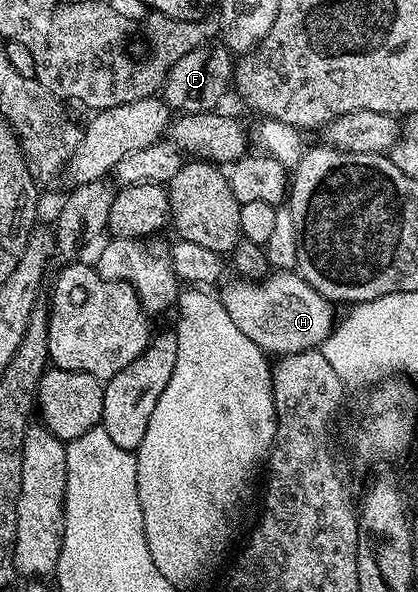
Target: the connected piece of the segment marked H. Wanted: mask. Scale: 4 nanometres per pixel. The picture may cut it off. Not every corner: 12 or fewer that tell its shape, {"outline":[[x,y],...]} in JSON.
{"outline":[[277,271],[220,292],[236,328],[270,356],[317,349],[335,307]]}

